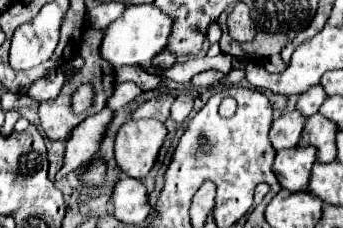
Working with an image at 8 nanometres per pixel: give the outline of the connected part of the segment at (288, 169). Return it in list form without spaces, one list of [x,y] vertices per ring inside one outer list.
[[[291,147],[275,155],[275,175],[283,189],[305,191],[311,177],[311,167],[317,161],[317,147]]]

